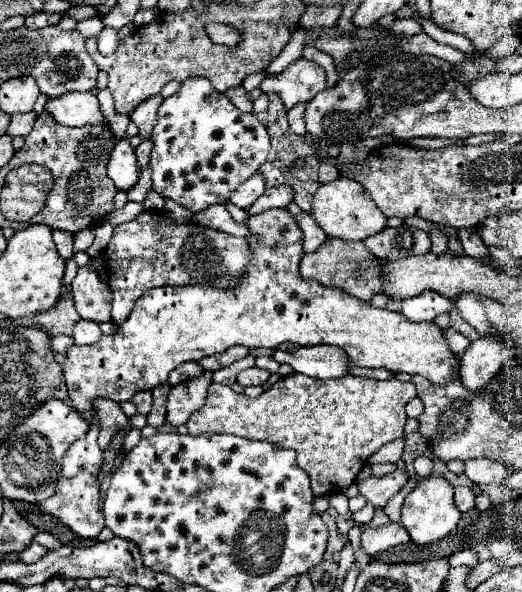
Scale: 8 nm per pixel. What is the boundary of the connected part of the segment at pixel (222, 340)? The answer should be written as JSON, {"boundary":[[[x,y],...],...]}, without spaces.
{"boundary":[[[285,208],[267,210],[259,216],[249,216],[247,228],[255,234],[249,238],[253,258],[247,268],[247,276],[233,290],[215,290],[203,286],[187,288],[151,288],[145,292],[125,324],[117,328],[111,336],[101,336],[89,346],[69,346],[65,352],[65,362],[61,364],[67,382],[69,398],[73,408],[81,416],[93,412],[93,402],[97,398],[109,398],[115,402],[129,402],[139,390],[153,390],[157,384],[165,384],[169,372],[183,362],[201,360],[225,352],[227,348],[241,344],[245,348],[277,348],[281,342],[293,342],[301,346],[315,344],[335,344],[343,348],[355,366],[367,368],[387,368],[391,372],[405,372],[409,376],[423,376],[433,384],[445,386],[459,376],[459,358],[451,352],[443,330],[435,322],[409,322],[399,312],[389,312],[385,308],[371,308],[367,302],[359,302],[337,288],[323,288],[315,280],[299,280],[299,260],[303,252],[301,232],[295,220]]]}

